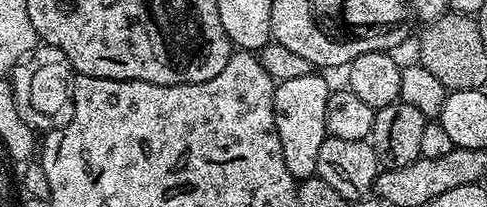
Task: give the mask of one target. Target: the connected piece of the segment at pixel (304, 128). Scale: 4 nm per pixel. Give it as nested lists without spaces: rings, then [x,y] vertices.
[[[322,74],[296,77],[294,81],[278,84],[275,89],[277,137],[281,137],[281,153],[285,153],[285,165],[297,181],[310,179],[315,175],[317,153],[329,137],[325,125],[325,107],[329,105],[333,87],[319,75]]]

